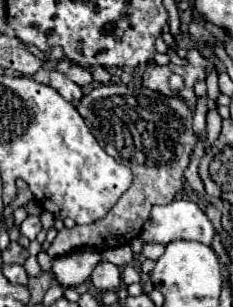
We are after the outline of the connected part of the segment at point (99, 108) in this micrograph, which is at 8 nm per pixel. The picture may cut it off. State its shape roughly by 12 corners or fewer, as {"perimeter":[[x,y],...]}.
{"perimeter":[[100,85],[76,109],[134,181],[48,249],[132,243],[170,203],[196,143],[182,97]]}

